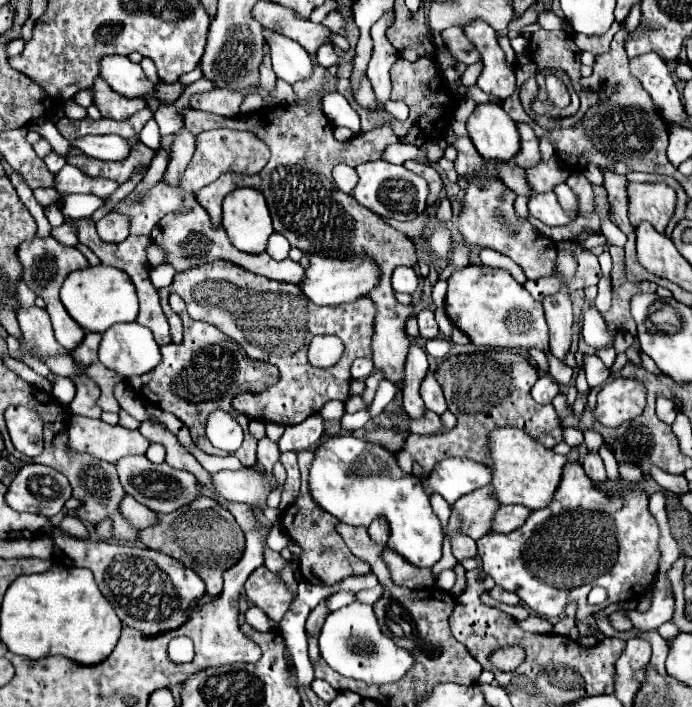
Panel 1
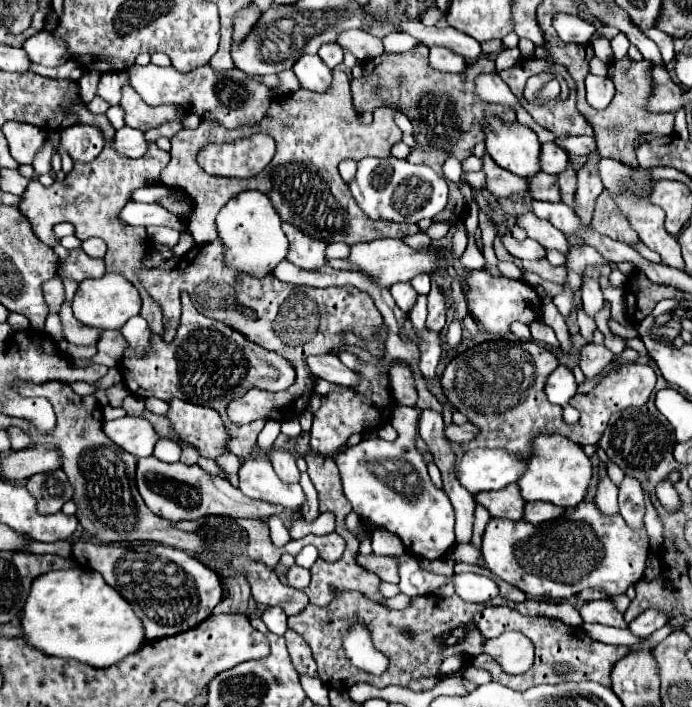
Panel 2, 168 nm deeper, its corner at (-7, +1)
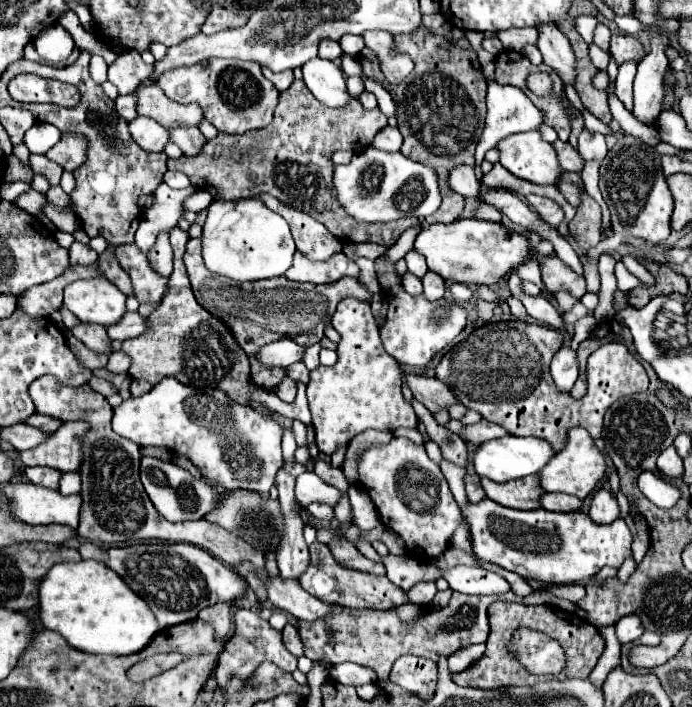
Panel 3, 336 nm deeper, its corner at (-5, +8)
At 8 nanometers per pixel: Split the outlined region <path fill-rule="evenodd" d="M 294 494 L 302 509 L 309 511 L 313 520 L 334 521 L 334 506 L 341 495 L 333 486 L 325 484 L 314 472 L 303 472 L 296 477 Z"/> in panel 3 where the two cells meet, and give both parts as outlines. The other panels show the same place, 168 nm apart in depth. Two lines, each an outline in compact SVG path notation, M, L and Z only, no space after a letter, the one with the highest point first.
M307 471L296 477L294 494L302 509L307 509L312 502L326 502L334 507L343 496L333 486L325 484L317 474Z
M312 502L307 506L306 511L313 516L313 520L322 522L334 521L334 507L326 502Z

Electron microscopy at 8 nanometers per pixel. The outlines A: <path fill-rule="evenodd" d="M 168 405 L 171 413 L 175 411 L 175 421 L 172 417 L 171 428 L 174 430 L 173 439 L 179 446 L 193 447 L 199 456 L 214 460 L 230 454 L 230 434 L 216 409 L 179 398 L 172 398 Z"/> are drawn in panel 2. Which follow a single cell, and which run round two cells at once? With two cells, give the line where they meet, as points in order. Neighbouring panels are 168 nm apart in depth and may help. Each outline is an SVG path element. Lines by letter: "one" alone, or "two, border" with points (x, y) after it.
A: one

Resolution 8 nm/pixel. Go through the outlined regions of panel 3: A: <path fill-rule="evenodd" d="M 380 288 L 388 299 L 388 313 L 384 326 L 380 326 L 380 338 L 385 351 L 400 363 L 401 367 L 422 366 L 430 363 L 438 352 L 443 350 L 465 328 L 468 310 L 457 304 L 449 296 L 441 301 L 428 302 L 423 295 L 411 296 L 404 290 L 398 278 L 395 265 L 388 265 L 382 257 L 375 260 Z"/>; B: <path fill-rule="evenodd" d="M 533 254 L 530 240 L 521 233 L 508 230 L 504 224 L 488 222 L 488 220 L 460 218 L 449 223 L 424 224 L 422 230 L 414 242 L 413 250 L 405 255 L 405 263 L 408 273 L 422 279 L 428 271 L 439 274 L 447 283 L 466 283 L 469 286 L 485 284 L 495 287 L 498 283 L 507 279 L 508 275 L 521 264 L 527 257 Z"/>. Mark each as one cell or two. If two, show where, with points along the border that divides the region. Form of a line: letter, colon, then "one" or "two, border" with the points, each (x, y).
A: one
B: two, border (412, 250), (417, 251), (424, 258), (428, 270)

